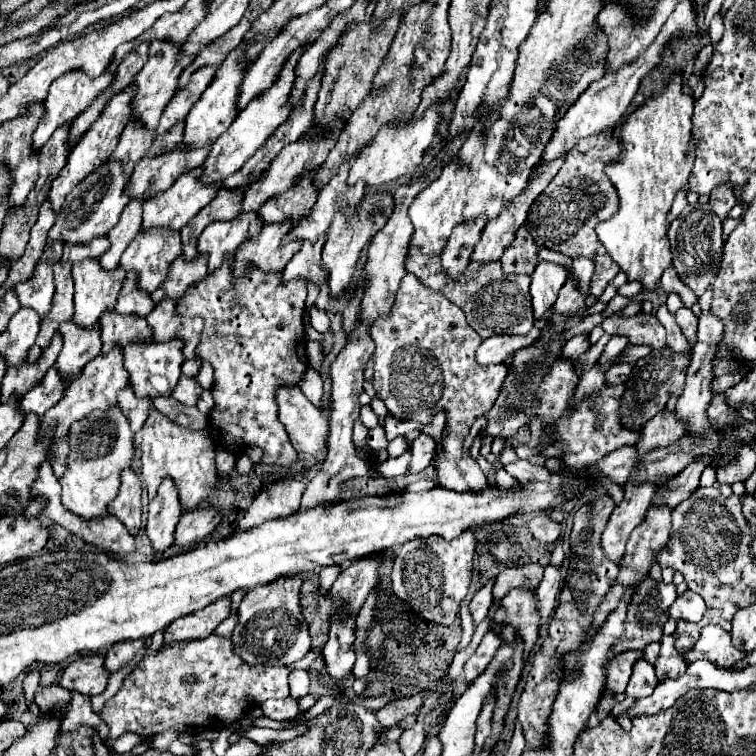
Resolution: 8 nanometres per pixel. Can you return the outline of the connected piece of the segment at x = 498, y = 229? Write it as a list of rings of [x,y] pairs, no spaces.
[[[559,157],[559,159],[549,161],[547,165],[543,165],[543,167],[539,169],[539,173],[529,181],[529,185],[527,185],[513,201],[509,201],[509,205],[505,205],[505,209],[503,209],[493,221],[487,221],[487,225],[485,225],[485,229],[483,229],[483,233],[481,233],[481,239],[477,241],[477,245],[475,245],[475,249],[473,249],[473,255],[471,255],[473,261],[487,263],[487,261],[497,261],[497,259],[501,259],[505,247],[509,247],[509,245],[513,243],[515,231],[523,225],[523,221],[525,221],[525,217],[527,217],[527,211],[529,211],[531,203],[533,203],[533,201],[537,199],[537,195],[549,185],[549,181],[557,175],[557,171],[559,171],[561,165],[563,165],[563,159],[565,159],[565,157]]]

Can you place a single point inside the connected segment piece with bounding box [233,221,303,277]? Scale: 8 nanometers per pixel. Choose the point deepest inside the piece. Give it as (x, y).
(267, 251)

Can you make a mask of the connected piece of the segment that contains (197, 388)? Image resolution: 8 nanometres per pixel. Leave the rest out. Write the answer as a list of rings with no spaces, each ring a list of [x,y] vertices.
[[[181,377],[181,381],[177,383],[177,387],[173,389],[173,397],[177,399],[177,401],[181,401],[181,403],[185,403],[185,405],[195,405],[197,403],[197,399],[199,399],[199,395],[201,395],[201,391],[203,391],[203,387],[197,383],[197,379],[193,379],[193,377]]]

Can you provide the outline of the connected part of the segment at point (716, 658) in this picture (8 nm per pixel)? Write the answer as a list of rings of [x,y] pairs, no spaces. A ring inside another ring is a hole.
[[[709,625],[709,627],[703,627],[701,637],[693,645],[693,649],[685,653],[685,661],[693,663],[697,659],[707,659],[713,665],[731,667],[733,659],[739,659],[737,655],[743,657],[745,653],[733,649],[731,635],[727,631],[723,631],[723,629],[719,629],[717,625]]]

